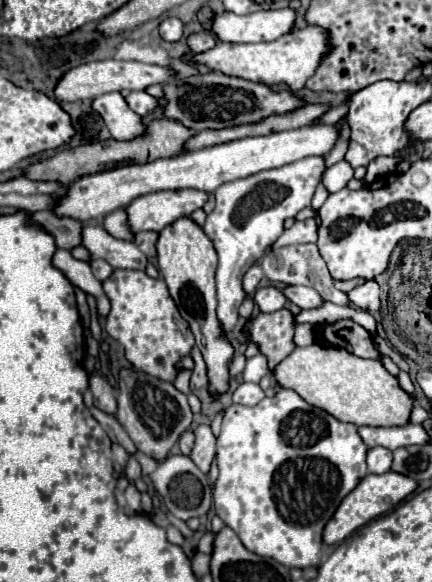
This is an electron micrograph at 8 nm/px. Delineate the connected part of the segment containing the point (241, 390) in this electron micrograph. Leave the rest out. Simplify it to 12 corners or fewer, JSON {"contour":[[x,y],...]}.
{"contour":[[242,382],[234,390],[236,404],[254,406],[264,398],[262,388]]}

